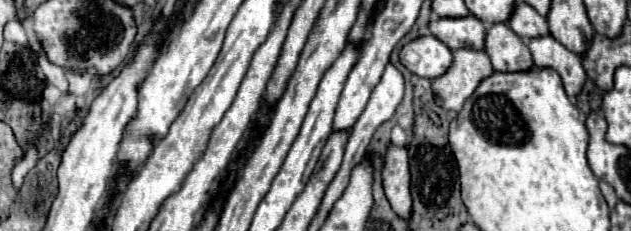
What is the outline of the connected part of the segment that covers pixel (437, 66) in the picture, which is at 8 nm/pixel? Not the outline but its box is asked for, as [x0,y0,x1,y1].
[399,35,453,79]

